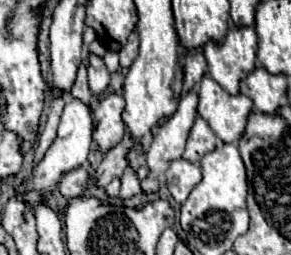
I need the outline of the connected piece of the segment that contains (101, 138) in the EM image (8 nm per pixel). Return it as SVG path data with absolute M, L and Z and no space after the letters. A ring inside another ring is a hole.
M111 94L101 98L99 106L93 110L95 132L93 140L97 142L101 152L109 152L117 146L125 134L125 124L121 120L121 112L125 108L125 100L119 94Z

